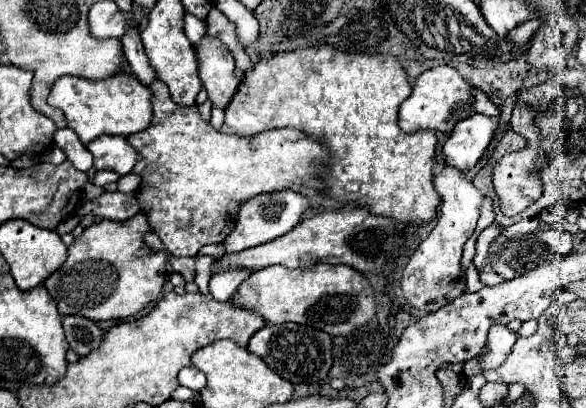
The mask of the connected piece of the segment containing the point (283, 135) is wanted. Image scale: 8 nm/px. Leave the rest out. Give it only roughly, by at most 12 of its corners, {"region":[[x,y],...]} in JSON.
{"region":[[151,84],[137,200],[169,254],[321,178],[313,136],[223,134]]}

